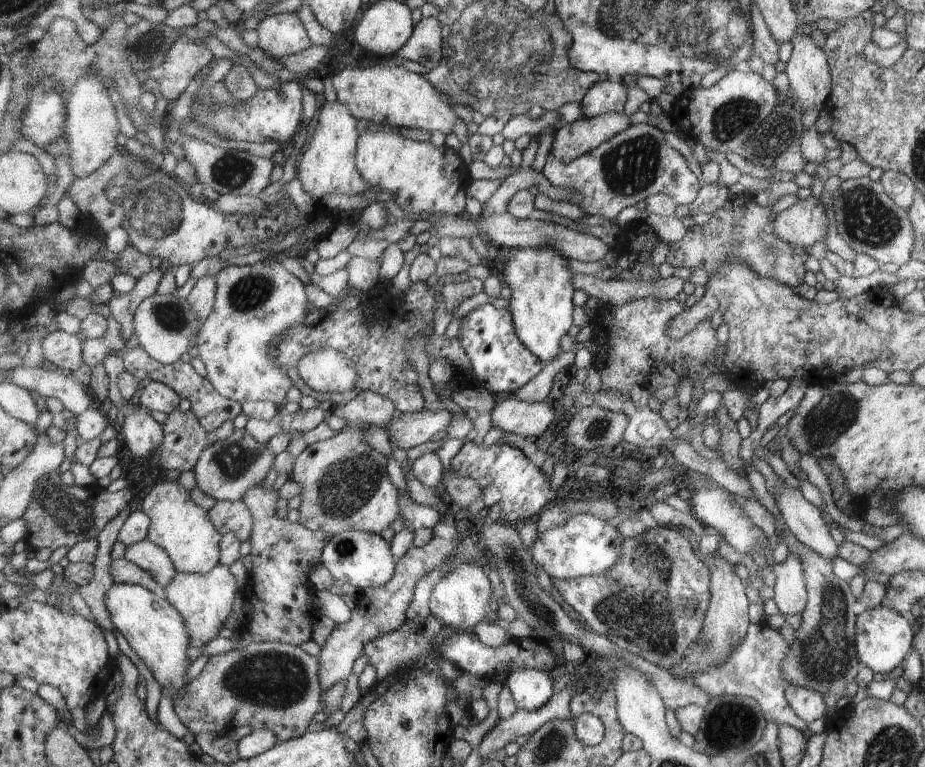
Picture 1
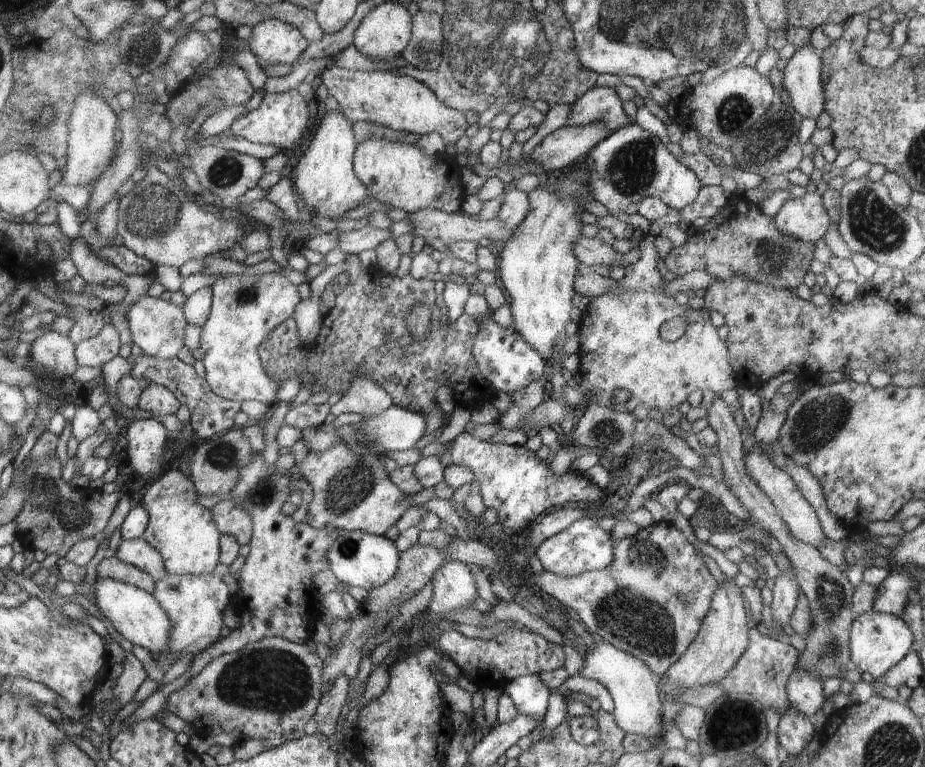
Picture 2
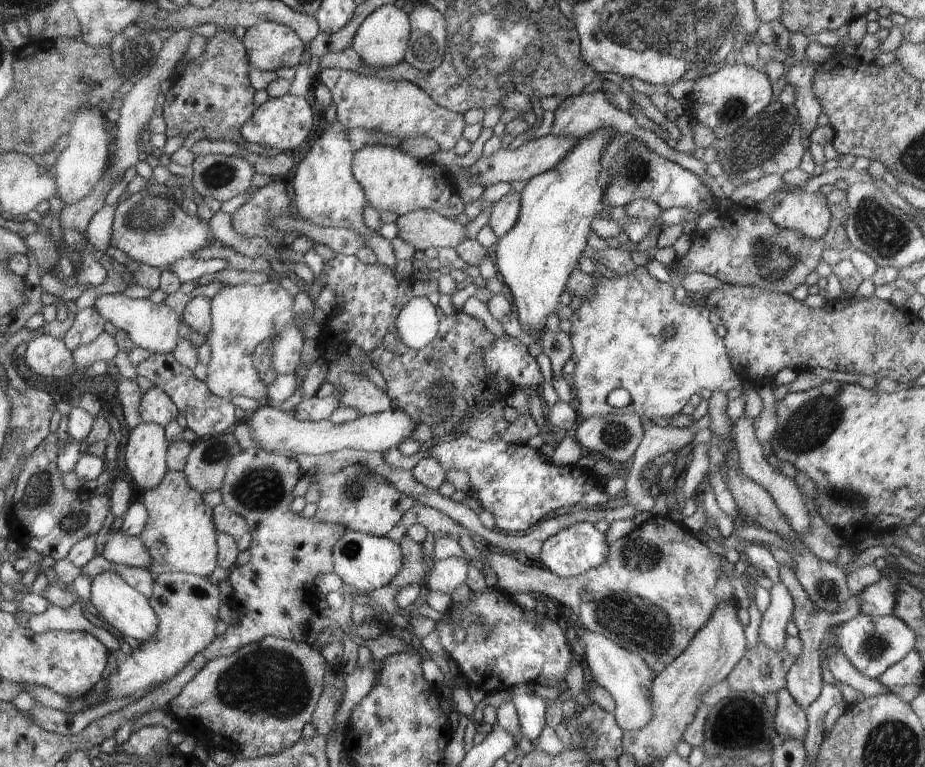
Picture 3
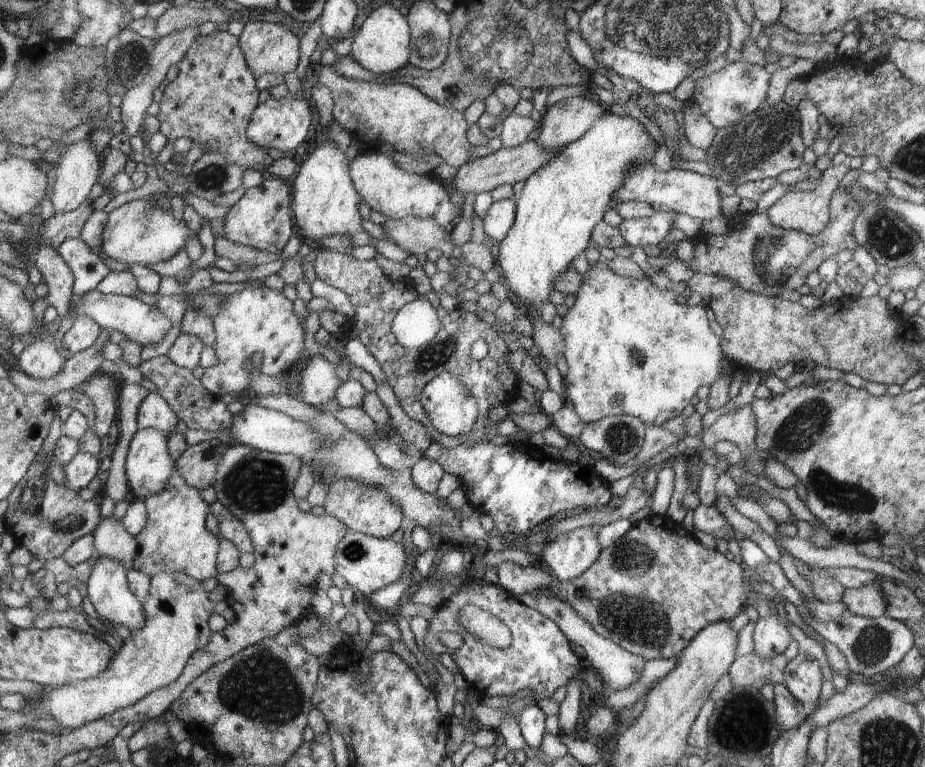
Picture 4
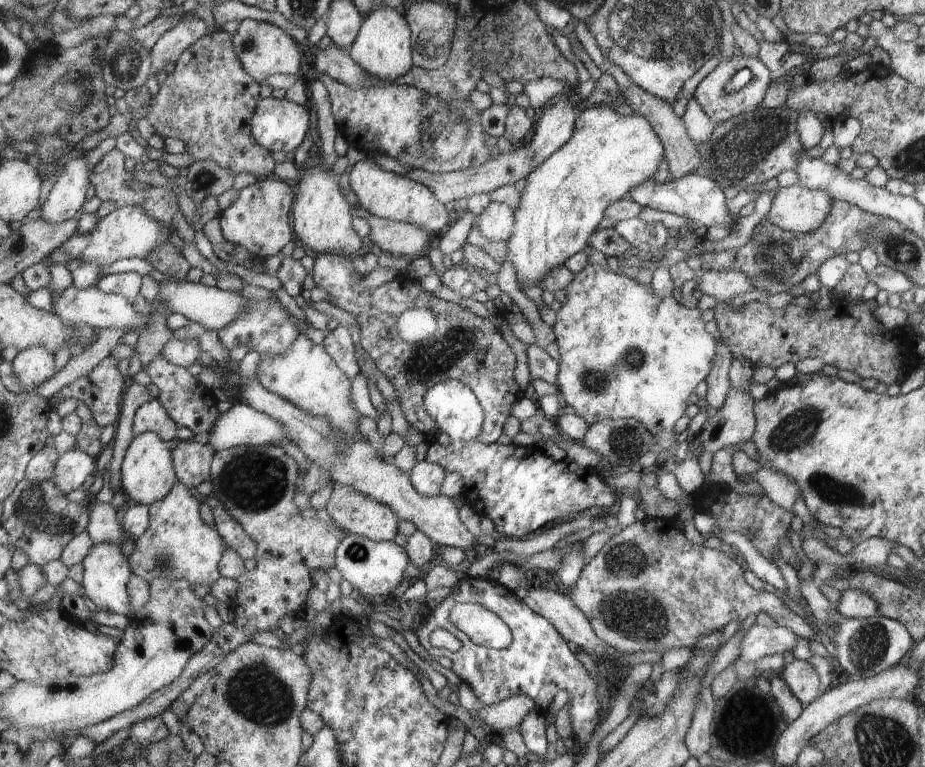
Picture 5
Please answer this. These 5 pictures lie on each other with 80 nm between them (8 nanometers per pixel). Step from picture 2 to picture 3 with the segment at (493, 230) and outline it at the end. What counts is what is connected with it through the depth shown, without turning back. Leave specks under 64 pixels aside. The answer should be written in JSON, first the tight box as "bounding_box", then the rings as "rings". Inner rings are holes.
{"bounding_box":[395,209,468,250],"rings":[[[420,209],[395,220],[398,238],[411,244],[415,250],[427,248],[455,248],[467,238],[468,221],[449,219],[430,209]]]}

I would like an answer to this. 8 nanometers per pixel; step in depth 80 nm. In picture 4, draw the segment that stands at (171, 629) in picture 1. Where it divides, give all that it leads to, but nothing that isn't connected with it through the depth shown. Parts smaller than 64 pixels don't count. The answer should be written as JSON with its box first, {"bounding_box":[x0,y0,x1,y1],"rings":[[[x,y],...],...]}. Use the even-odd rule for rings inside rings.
{"bounding_box":[83,557,143,632],"rings":[[[96,557],[93,562],[88,580],[83,585],[83,593],[91,600],[96,612],[106,620],[125,625],[131,632],[143,625],[143,603],[136,598],[130,589],[127,574],[129,566],[118,559],[110,557]]]}

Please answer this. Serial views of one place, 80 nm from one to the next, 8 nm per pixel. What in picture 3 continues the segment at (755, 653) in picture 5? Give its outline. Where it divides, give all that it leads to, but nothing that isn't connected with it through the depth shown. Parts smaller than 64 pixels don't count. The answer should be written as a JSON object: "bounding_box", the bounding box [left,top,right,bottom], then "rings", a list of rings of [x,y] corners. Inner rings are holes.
{"bounding_box":[759,581,793,651],"rings":[[[778,581],[769,590],[771,601],[768,610],[762,615],[759,626],[759,642],[770,650],[781,651],[785,648],[786,625],[792,621],[793,598],[787,586]]]}

